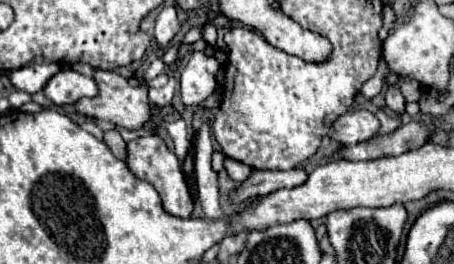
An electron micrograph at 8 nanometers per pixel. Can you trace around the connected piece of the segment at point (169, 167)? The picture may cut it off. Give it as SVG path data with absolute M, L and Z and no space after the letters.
M152 134L152 136L138 138L134 142L128 142L126 164L138 178L150 182L156 188L156 192L162 198L162 206L164 206L164 210L168 214L180 216L180 218L190 218L190 214L192 214L192 198L190 198L190 192L188 192L188 186L186 186L186 180L184 180L184 174L182 174L182 168L180 168L180 162L174 156L174 152L170 152L166 148L166 144L164 144L164 140L160 136Z

